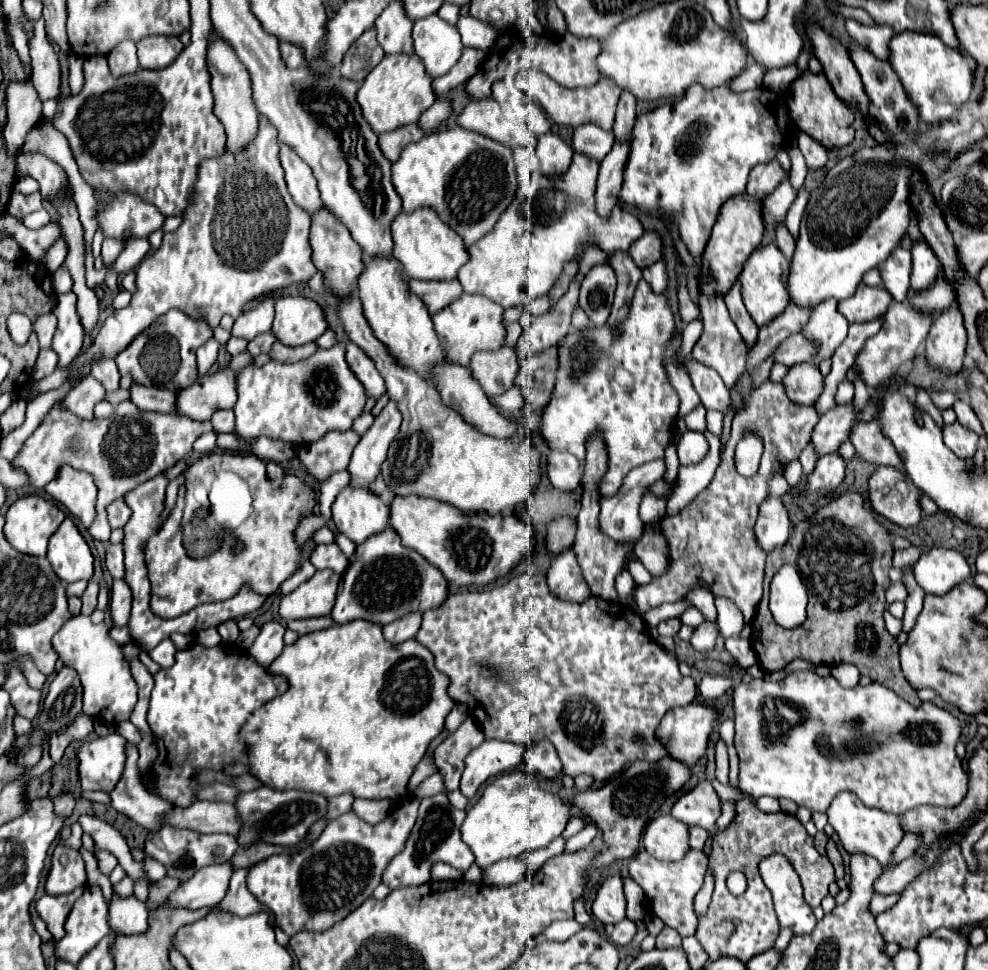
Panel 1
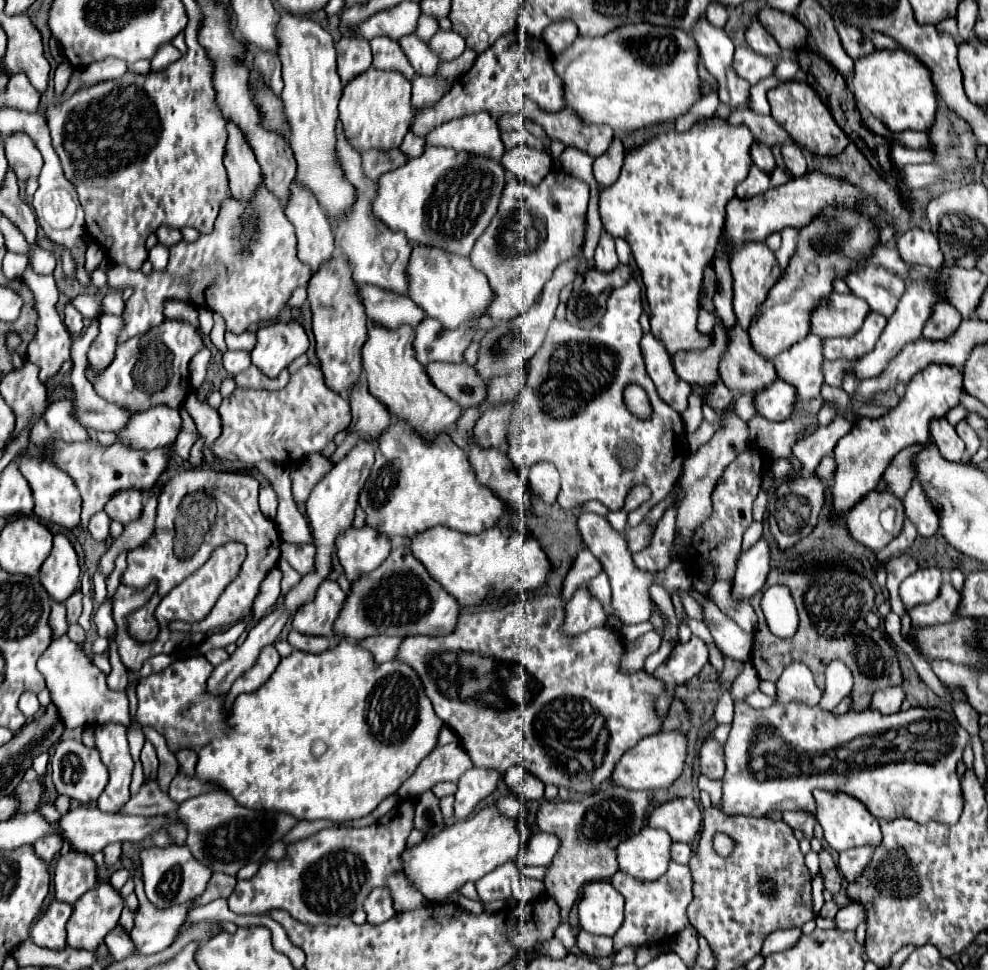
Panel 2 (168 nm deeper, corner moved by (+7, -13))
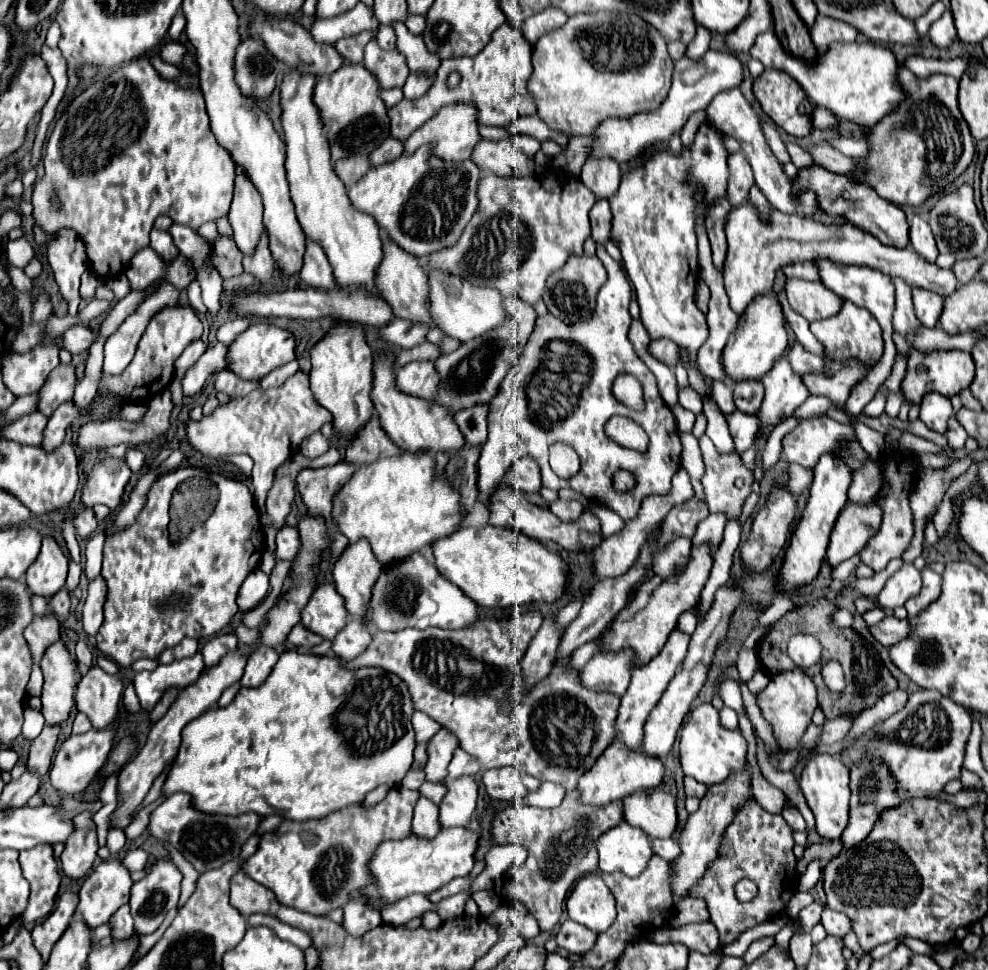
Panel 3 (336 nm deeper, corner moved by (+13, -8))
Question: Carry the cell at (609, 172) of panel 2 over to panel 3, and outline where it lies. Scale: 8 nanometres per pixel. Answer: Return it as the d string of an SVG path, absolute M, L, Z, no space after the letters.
M611 158L587 160L581 170L581 182L595 192L597 198L609 198L617 192L621 182L621 170Z

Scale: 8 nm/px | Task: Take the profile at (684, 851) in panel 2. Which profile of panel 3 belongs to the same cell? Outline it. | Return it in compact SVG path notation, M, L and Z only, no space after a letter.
M675 838L653 840L651 846L655 848L655 854L657 854L657 856L661 856L661 858L665 858L665 860L669 860L669 862L675 860L675 858L681 854L681 848L679 848L679 844L677 844Z

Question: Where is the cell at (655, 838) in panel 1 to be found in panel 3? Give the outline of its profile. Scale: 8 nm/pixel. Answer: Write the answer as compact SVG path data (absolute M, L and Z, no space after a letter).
M627 822L607 830L597 840L597 850L601 872L623 872L627 876L639 876L653 856L651 838Z

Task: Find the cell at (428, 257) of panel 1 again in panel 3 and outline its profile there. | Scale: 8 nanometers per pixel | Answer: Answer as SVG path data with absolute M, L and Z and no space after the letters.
M427 270L429 274L429 302L431 302L431 316L437 322L437 326L451 338L459 342L469 342L473 338L483 336L485 332L491 332L505 324L507 312L503 308L503 296L501 292L493 288L479 288L471 282L453 276L443 274L439 270Z

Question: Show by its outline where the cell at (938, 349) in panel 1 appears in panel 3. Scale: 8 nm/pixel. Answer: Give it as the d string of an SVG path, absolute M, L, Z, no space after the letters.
M913 288L913 304L919 322L927 328L935 328L943 312L943 296L935 292L927 292L923 288Z

